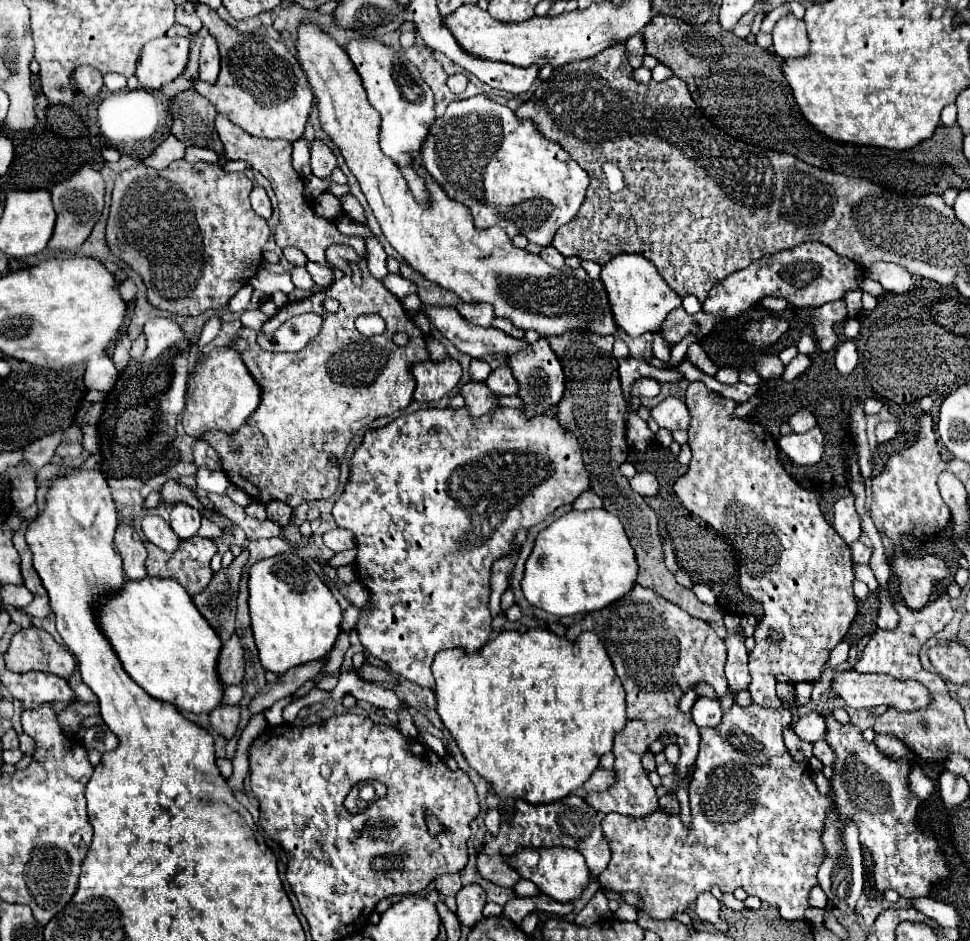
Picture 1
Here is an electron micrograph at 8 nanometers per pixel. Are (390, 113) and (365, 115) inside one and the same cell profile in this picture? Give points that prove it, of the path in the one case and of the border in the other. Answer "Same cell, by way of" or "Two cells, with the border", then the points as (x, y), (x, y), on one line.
Two cells, with the border (352, 63), (361, 77), (371, 106), (376, 108), (377, 112), (381, 115), (379, 134), (381, 150), (393, 160), (397, 168)

